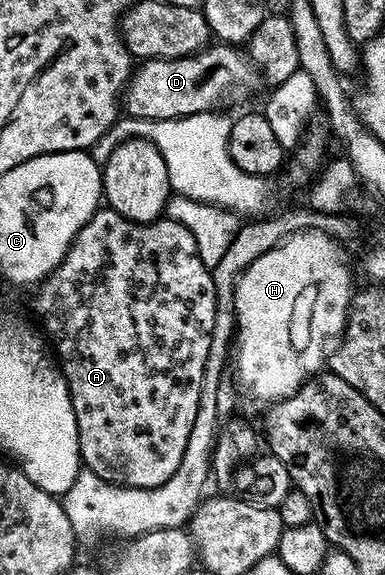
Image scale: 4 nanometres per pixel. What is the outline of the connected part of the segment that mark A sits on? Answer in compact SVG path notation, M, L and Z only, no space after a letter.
M101 207L81 227L80 232L72 240L72 245L62 259L62 263L50 276L39 282L36 291L32 309L40 316L41 323L39 324L58 358L64 378L68 381L68 390L72 396L72 406L78 423L81 462L101 479L111 481L116 485L152 488L166 483L178 471L183 451L186 450L187 439L190 438L191 429L195 426L202 375L205 370L207 352L210 351L211 331L214 329L216 303L214 279L211 268L204 266L199 257L198 243L194 235L180 222L161 219L139 225L137 221L126 219L118 211Z

